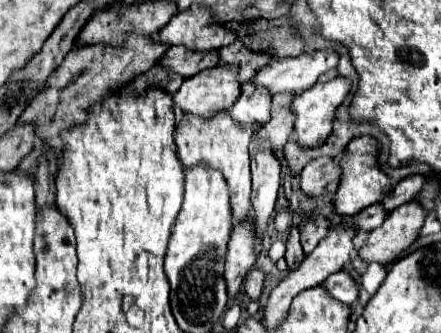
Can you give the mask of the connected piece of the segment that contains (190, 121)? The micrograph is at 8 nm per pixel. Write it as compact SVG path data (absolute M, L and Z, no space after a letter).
M227 112L215 114L215 118L199 118L185 114L179 118L177 130L175 130L175 144L179 152L179 160L185 168L205 164L213 170L223 172L229 196L231 196L231 212L233 218L239 222L245 222L251 218L251 170L249 170L249 142L251 142L251 128L235 126L235 122L227 116Z

